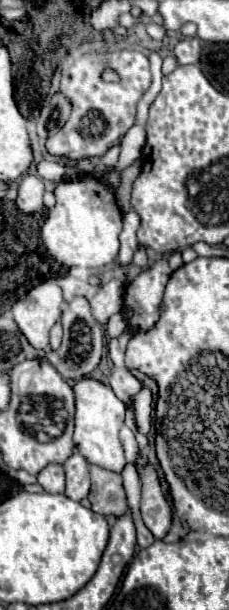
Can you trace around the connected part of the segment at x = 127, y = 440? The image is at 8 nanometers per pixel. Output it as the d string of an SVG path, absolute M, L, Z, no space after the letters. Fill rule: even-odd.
M123 425L123 429L119 431L119 439L121 439L121 445L123 445L123 449L125 449L127 461L135 461L135 455L137 455L137 441L135 441L135 435L131 433L131 429Z

